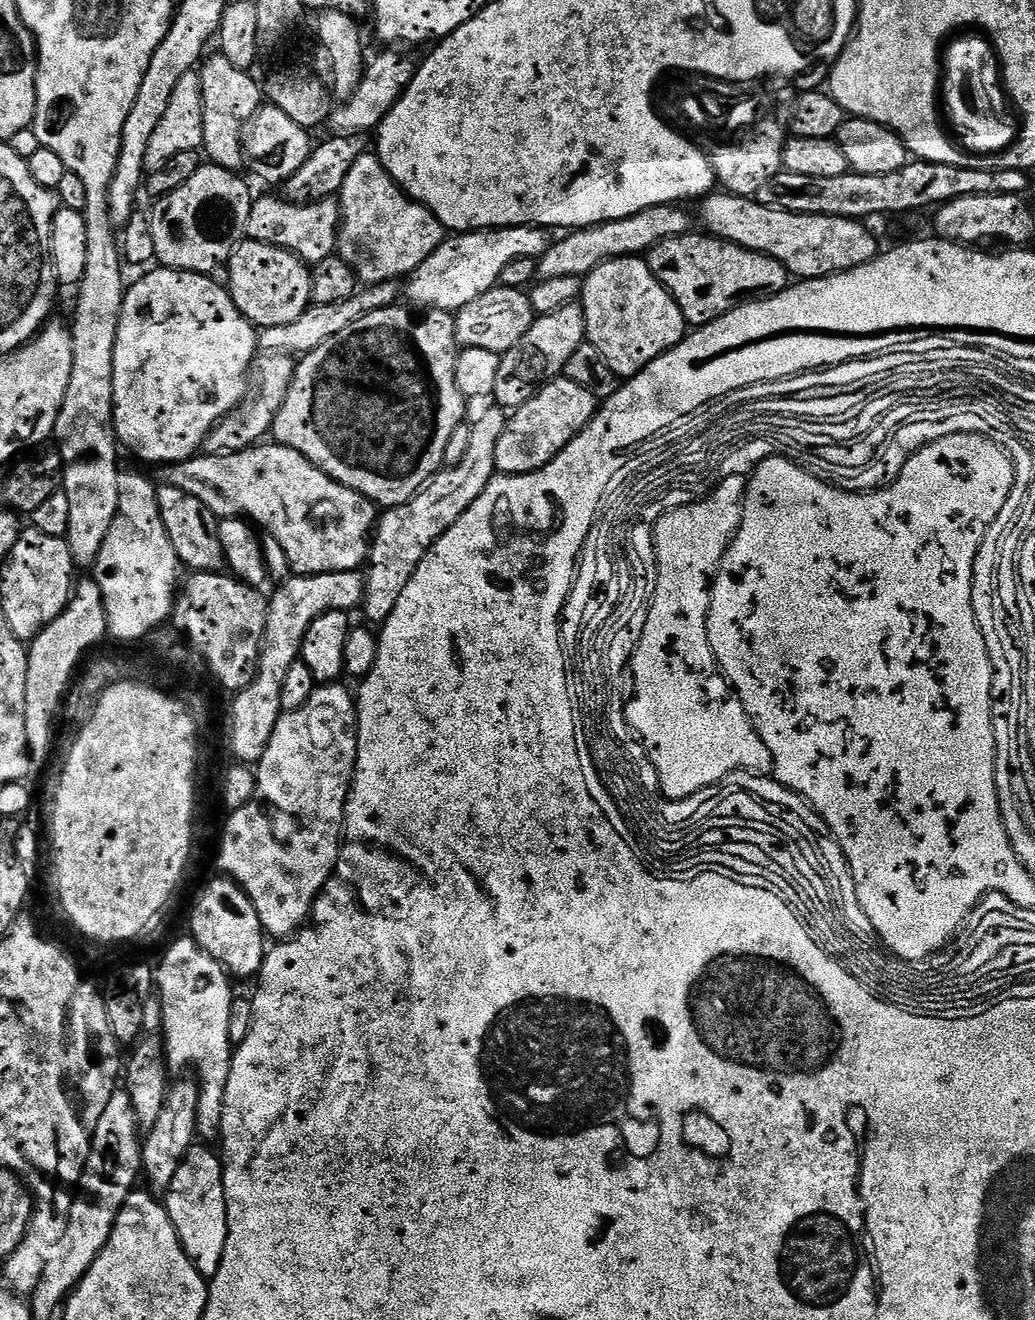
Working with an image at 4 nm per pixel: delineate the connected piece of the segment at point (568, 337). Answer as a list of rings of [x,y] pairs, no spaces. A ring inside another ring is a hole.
[[[576,304],[562,306],[562,310],[557,312],[537,315],[533,319],[532,328],[520,339],[518,346],[514,346],[499,357],[496,370],[496,403],[505,410],[520,408],[555,373],[552,371],[555,368],[557,371],[558,366],[563,366],[570,358],[570,354],[574,354],[574,350],[578,350],[578,346],[582,346],[585,342],[584,314],[578,310]]]

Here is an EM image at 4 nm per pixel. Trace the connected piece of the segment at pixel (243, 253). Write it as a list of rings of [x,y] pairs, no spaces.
[[[245,238],[232,252],[226,265],[227,272],[226,287],[232,294],[232,300],[238,306],[240,313],[252,321],[257,329],[286,326],[298,319],[312,304],[312,274],[309,265],[293,252],[287,252],[285,248]]]

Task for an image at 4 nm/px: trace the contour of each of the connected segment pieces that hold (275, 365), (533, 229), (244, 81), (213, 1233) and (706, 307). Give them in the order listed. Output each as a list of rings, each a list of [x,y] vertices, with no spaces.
[[[288,354],[257,355],[246,377],[247,388],[243,399],[219,421],[215,430],[208,433],[207,443],[213,444],[216,447],[213,449],[224,454],[245,452],[246,449],[259,445],[271,433],[274,418],[278,410],[282,410],[282,402],[286,402],[286,394],[292,385],[296,367],[293,357]]]
[[[517,226],[515,228],[485,228],[478,232],[461,232],[452,234],[445,239],[444,243],[418,266],[411,276],[407,277],[404,292],[408,295],[407,303],[420,310],[431,310],[437,308],[443,312],[453,314],[466,307],[474,298],[489,292],[491,288],[500,284],[502,270],[506,270],[506,265],[514,262],[514,258],[533,258],[532,240],[540,240],[546,236],[545,229],[539,226]]]
[[[223,54],[210,56],[198,68],[202,82],[202,152],[211,163],[236,170],[246,160],[242,118],[254,115],[262,107],[262,88],[256,85],[254,77],[248,76],[252,74],[236,66],[230,58]]]
[[[194,1146],[185,1156],[174,1182],[170,1183],[166,1195],[168,1217],[179,1230],[187,1243],[188,1252],[198,1258],[204,1267],[216,1265],[221,1249],[221,1239],[228,1233],[228,1215],[226,1214],[226,1194],[224,1193],[224,1165],[221,1157],[208,1148]]]
[[[685,234],[675,236],[669,240],[660,240],[646,253],[650,270],[658,278],[658,282],[678,302],[685,321],[689,325],[699,326],[717,320],[740,304],[747,304],[750,300],[764,300],[769,296],[782,294],[790,286],[790,274],[782,262],[770,258],[761,252],[731,244],[729,240],[718,240],[711,234],[692,236]]]

